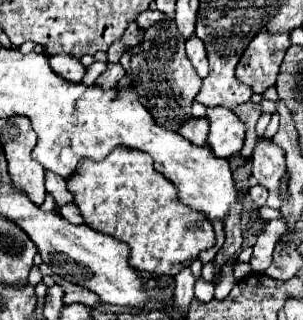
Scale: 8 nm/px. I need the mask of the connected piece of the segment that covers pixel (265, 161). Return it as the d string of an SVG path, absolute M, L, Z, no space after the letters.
M258 139L258 145L252 153L252 175L258 179L262 187L270 191L268 205L278 209L282 205L280 189L286 177L286 161L284 151L270 139Z

